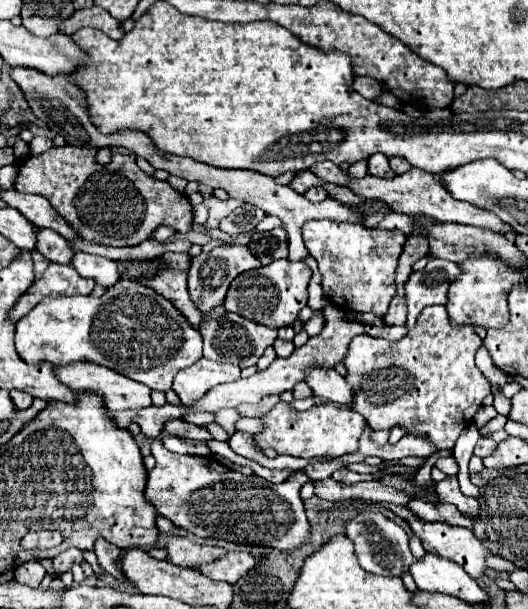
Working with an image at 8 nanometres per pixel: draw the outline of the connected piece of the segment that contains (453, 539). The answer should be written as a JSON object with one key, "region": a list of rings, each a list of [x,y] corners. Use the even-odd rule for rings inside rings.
{"region":[[[385,504],[385,506],[391,508],[397,516],[405,518],[411,524],[411,530],[421,538],[423,548],[427,552],[441,554],[443,558],[449,558],[451,562],[457,562],[475,580],[481,580],[485,576],[485,570],[487,570],[487,562],[485,560],[487,560],[487,556],[491,556],[491,550],[479,538],[475,538],[475,534],[471,530],[457,528],[457,526],[445,526],[445,524],[437,524],[437,522],[425,526],[423,522],[417,522],[417,518],[413,518],[413,514],[409,514],[409,510],[405,506],[393,506],[393,504]]]}

